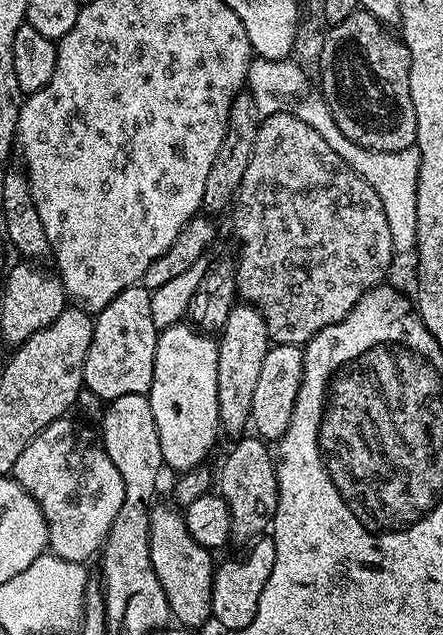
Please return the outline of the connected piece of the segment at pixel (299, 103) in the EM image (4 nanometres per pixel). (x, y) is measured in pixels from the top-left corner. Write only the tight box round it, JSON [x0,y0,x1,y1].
[245,57,421,203]

